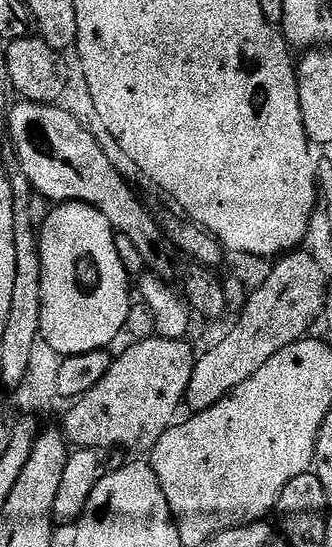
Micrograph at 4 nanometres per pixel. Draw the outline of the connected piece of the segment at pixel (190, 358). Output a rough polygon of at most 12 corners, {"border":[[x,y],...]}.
{"border":[[140,339],[73,404],[82,449],[149,452],[190,390],[186,339]]}

